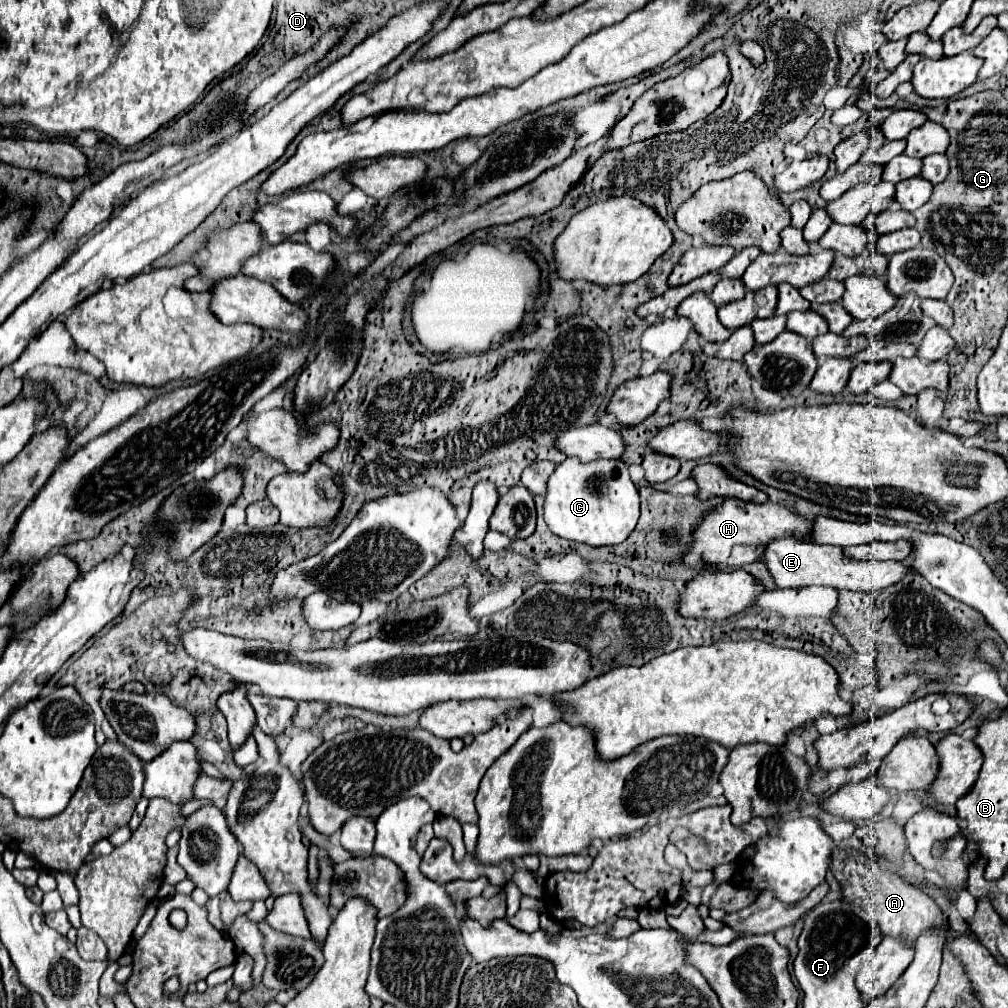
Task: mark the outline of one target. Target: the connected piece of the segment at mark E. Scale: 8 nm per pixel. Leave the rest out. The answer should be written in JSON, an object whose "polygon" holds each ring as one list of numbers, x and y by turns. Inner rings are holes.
{"polygon":[[794,538,772,540,766,544,762,562,766,564,770,576,774,578,776,588,802,588,802,586,832,586,846,588,858,592,882,590,890,584,896,584,904,574,906,566,902,562,860,562,842,556,842,548,838,546,822,546,822,544,806,544]]}

